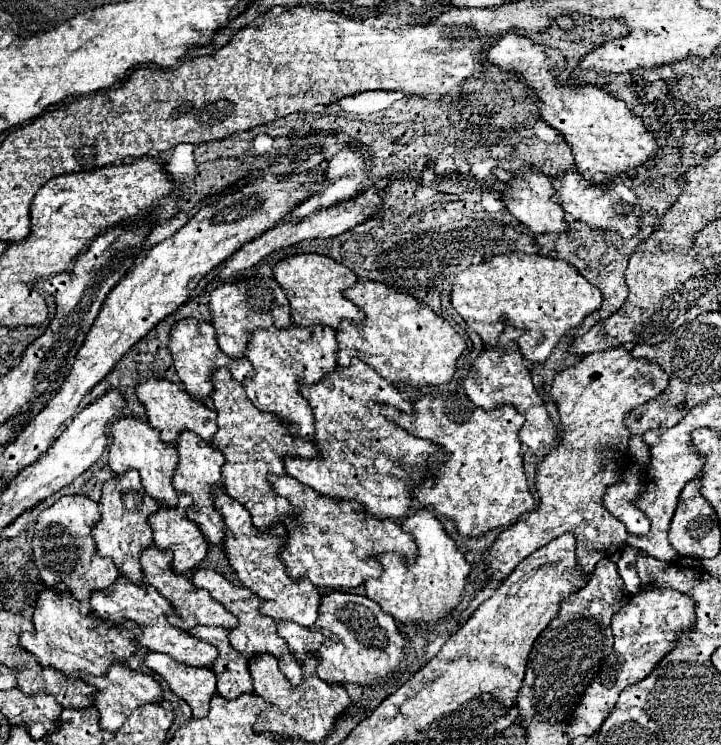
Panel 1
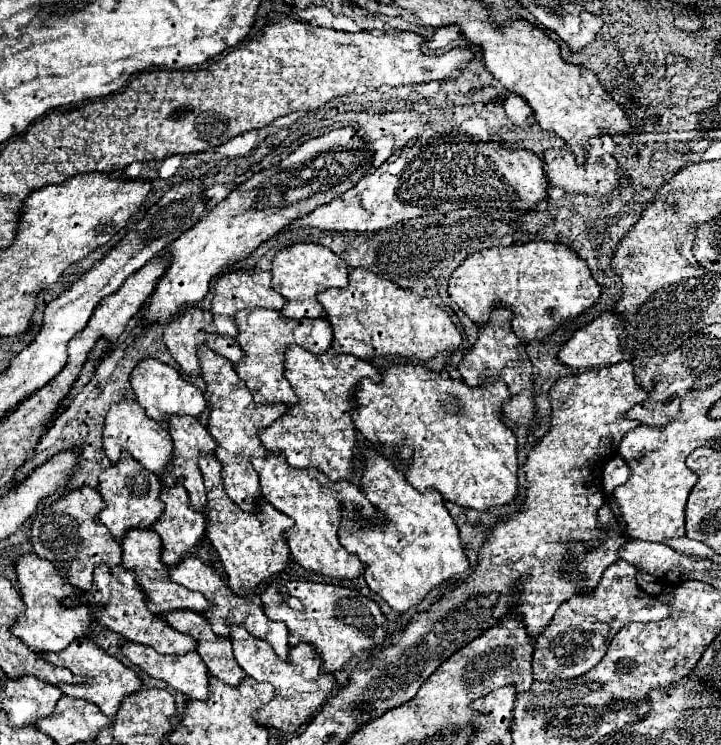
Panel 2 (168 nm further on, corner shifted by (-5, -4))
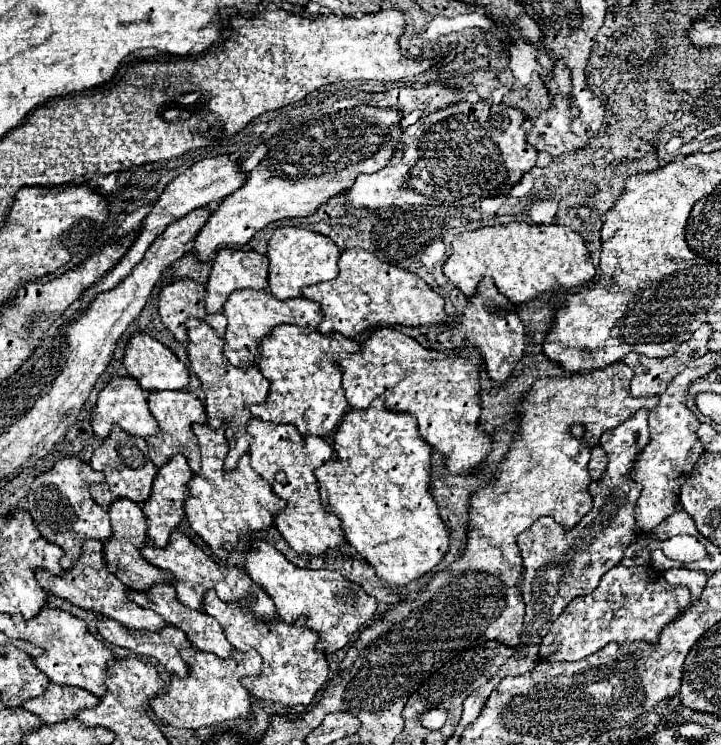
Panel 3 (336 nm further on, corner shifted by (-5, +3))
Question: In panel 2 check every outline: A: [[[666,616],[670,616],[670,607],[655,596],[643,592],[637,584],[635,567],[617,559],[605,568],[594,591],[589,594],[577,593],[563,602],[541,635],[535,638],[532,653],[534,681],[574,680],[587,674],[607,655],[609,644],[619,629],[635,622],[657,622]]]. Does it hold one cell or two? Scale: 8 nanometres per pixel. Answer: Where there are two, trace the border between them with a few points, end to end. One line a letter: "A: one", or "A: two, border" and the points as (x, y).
A: one

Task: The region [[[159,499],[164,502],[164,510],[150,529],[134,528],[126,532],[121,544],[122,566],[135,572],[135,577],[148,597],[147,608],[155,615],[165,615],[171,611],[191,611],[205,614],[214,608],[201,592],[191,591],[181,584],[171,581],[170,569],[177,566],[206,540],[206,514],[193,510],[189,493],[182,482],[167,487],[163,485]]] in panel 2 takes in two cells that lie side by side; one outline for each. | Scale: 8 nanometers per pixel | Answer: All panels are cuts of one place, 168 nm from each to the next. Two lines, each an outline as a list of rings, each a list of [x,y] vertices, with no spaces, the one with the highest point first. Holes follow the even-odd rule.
[[[177,482],[170,487],[163,485],[159,499],[164,502],[164,510],[150,529],[160,536],[163,547],[162,561],[171,569],[190,555],[200,543],[205,542],[207,518],[206,514],[193,510],[189,493],[182,482]]]
[[[134,528],[126,532],[121,544],[122,566],[135,572],[135,577],[148,597],[147,608],[155,615],[165,615],[171,611],[191,611],[205,614],[214,608],[201,592],[191,591],[181,584],[171,581],[170,569],[162,561],[163,547],[160,536],[151,529]]]

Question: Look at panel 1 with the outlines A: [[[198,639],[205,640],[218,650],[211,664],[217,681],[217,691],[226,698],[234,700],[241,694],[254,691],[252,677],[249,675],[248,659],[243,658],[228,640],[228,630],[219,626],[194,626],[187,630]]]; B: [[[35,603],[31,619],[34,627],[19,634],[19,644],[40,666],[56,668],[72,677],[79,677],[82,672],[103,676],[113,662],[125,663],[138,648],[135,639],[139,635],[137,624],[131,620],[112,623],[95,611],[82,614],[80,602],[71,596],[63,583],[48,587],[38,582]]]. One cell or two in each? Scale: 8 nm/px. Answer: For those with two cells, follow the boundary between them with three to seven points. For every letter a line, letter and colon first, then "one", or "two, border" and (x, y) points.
A: one
B: one

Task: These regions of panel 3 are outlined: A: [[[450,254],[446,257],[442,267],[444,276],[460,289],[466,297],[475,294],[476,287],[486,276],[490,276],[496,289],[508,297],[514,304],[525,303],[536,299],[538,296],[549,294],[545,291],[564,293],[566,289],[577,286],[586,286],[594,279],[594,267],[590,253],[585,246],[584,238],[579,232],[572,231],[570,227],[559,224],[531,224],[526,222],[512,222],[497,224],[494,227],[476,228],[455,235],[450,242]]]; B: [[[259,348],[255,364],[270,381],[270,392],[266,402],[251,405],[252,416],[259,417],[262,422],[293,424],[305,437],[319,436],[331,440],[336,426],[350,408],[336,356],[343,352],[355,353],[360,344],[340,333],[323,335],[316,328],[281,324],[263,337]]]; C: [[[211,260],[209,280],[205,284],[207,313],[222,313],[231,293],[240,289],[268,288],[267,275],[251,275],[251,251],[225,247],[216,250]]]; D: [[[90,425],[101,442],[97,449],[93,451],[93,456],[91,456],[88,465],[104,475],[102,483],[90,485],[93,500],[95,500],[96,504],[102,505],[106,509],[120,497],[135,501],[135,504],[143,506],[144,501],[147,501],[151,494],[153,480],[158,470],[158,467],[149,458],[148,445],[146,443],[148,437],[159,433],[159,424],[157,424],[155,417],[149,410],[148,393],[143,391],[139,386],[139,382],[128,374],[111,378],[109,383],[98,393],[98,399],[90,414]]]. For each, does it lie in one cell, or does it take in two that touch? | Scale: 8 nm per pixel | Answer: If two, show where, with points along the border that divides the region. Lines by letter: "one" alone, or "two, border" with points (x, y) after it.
A: one
B: one
C: one
D: two, border (145, 440), (125, 431), (116, 423), (110, 429), (106, 438), (101, 441)

